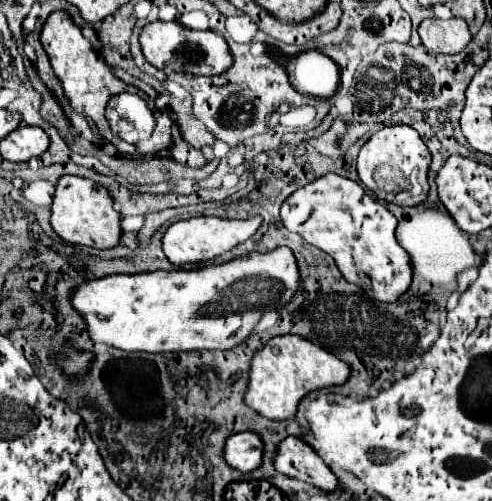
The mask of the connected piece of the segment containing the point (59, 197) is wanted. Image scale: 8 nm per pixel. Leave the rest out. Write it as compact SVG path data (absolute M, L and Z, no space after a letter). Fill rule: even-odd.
M63 175L55 185L51 203L51 227L67 243L87 245L95 249L111 249L119 243L121 237L121 217L113 209L109 191L91 179L75 175Z

